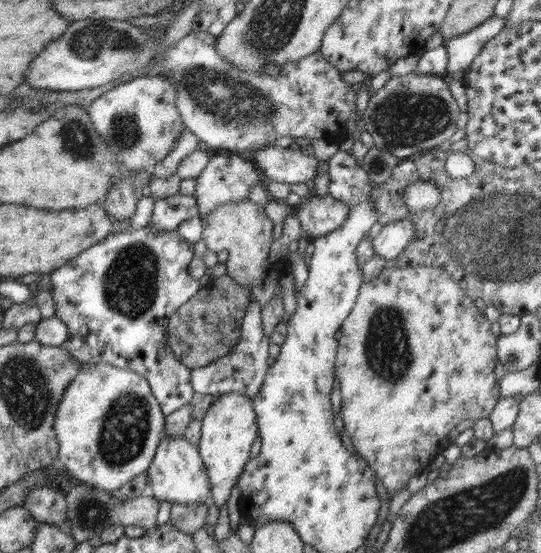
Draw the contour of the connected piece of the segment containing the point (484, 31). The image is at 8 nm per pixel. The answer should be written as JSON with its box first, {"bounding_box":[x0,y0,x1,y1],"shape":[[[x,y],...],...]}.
{"bounding_box":[443,16,506,74],"shape":[[[492,16],[462,36],[445,39],[443,45],[447,48],[449,58],[446,72],[452,74],[470,68],[484,43],[494,38],[506,23],[506,18]]]}

